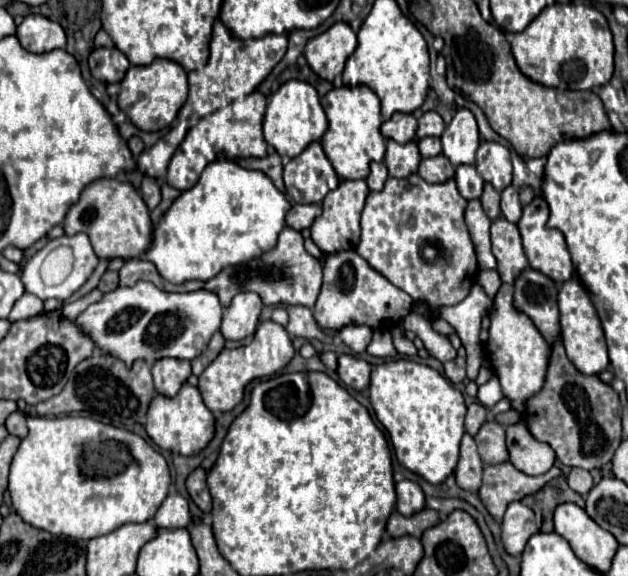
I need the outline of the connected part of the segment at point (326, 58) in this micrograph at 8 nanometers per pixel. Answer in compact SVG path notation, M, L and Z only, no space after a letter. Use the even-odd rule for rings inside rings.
M335 23L325 33L313 37L305 45L305 57L311 69L327 79L333 81L337 75L343 73L347 57L357 47L357 35L349 27L349 23Z

